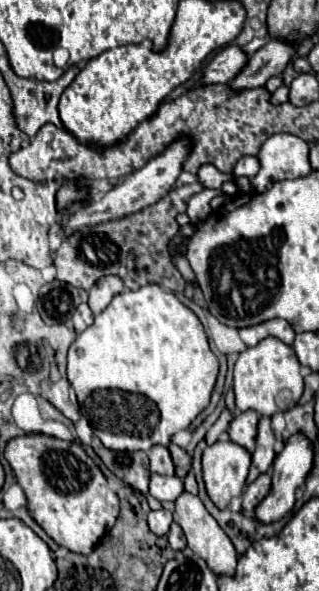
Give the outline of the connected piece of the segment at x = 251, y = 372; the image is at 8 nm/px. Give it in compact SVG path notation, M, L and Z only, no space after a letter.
M275 337L263 339L259 345L245 349L235 363L235 399L237 409L253 409L259 415L275 415L297 405L303 393L303 375L301 363L297 361L295 351Z

